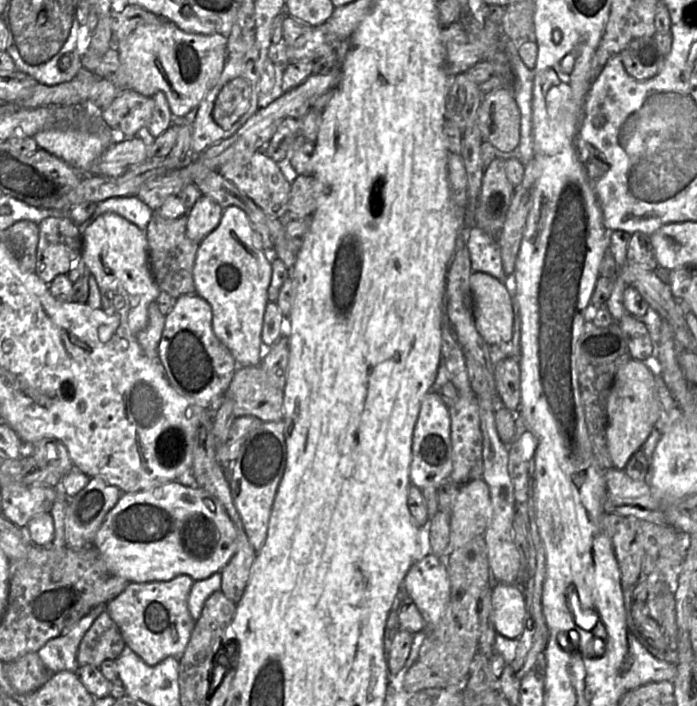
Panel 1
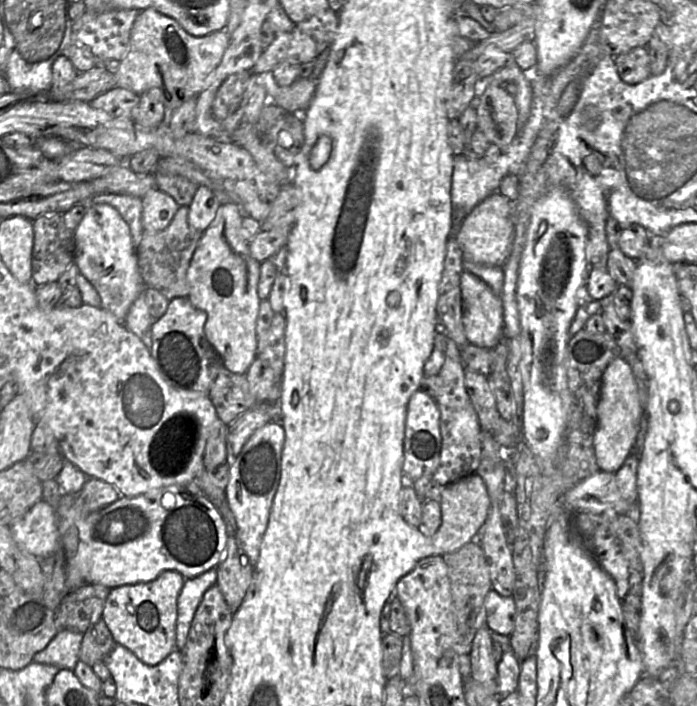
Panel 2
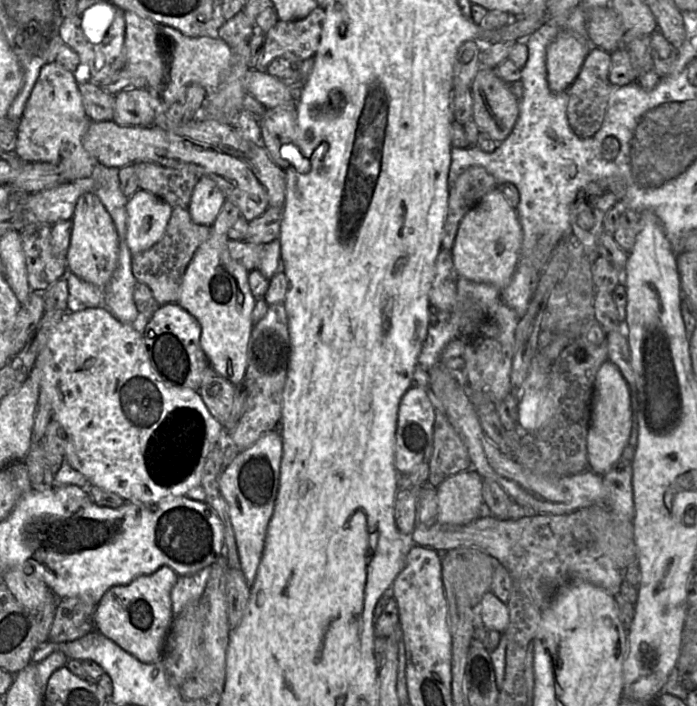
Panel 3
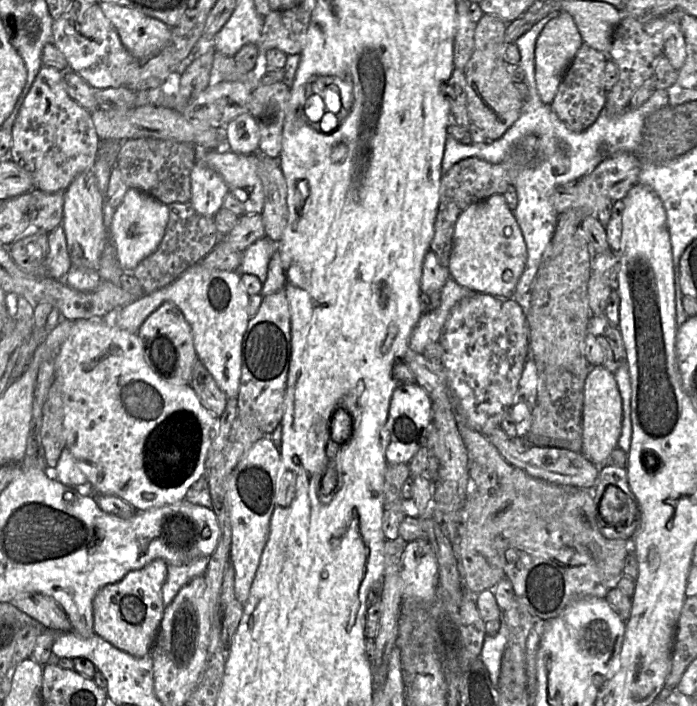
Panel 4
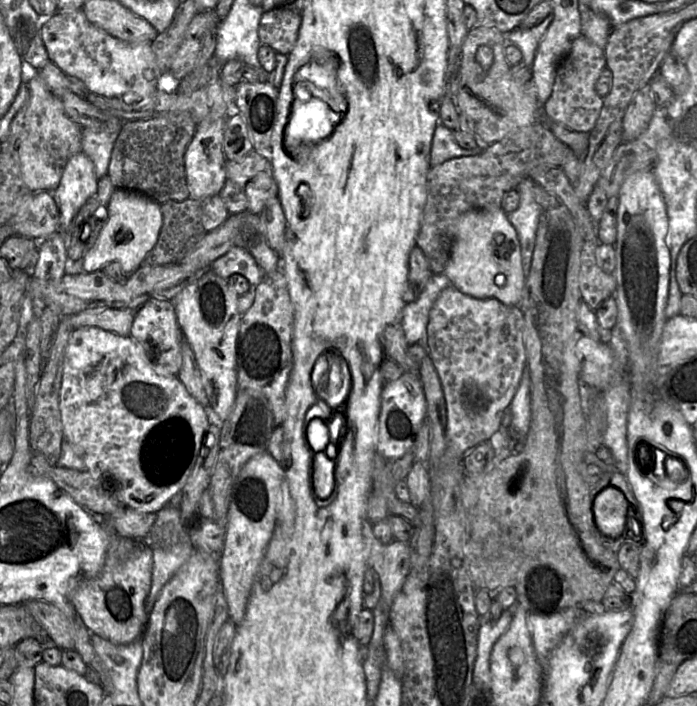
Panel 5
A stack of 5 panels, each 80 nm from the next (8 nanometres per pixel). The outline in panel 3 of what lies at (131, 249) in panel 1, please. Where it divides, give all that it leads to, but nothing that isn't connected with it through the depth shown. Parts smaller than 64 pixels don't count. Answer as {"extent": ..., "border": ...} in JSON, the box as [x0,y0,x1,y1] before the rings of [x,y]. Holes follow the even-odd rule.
{"extent":[66,192,119,294],"border":[[[88,192],[81,195],[77,200],[71,220],[73,227],[66,255],[68,271],[98,287],[103,294],[103,288],[111,279],[118,263],[119,237],[113,219],[97,194],[95,192]]]}

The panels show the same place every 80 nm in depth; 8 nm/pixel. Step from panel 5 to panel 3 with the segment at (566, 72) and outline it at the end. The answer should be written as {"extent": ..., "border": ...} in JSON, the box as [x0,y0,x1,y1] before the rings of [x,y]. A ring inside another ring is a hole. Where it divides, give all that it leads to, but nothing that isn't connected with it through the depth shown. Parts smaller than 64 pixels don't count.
{"extent":[565,47,611,138],"border":[[[591,47],[579,74],[565,90],[568,96],[567,119],[573,132],[580,138],[592,137],[601,127],[608,105],[608,80],[611,55],[600,48]]]}

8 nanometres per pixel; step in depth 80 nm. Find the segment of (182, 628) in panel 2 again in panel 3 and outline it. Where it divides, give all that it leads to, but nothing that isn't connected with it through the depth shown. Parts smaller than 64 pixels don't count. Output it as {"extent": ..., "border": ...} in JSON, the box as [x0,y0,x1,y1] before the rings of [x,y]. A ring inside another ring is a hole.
{"extent":[171,567,211,617],"border":[[[205,567],[196,573],[178,577],[171,590],[174,617],[180,615],[189,606],[199,602],[206,588],[210,573],[211,567]]]}

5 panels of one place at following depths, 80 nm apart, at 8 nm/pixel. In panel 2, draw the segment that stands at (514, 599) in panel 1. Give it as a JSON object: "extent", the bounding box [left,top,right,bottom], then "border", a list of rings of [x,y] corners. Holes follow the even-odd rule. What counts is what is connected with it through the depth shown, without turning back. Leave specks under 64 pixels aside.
{"extent":[482,590,515,636],"border":[[[490,590],[484,598],[482,608],[485,610],[485,626],[492,633],[510,636],[515,623],[515,604],[511,596],[501,596]]]}

